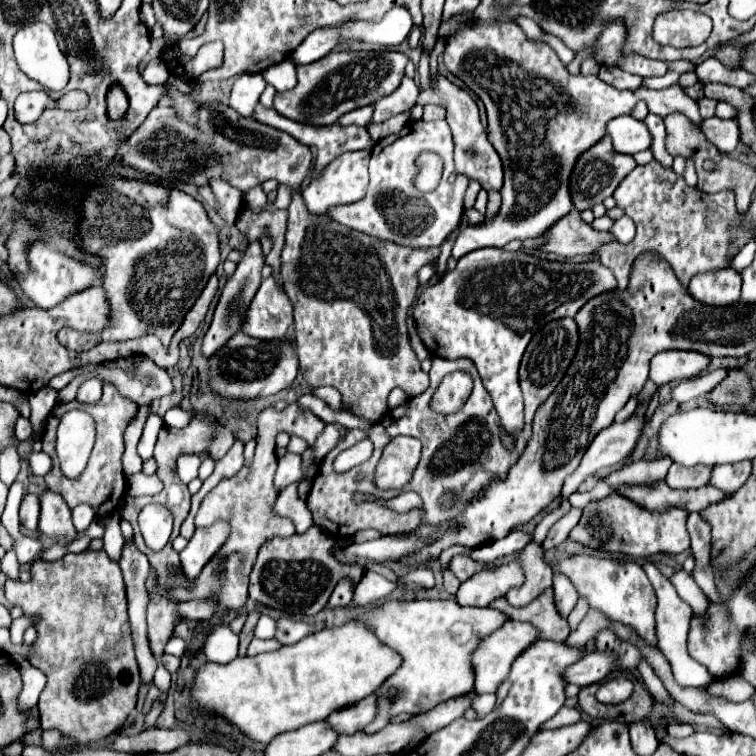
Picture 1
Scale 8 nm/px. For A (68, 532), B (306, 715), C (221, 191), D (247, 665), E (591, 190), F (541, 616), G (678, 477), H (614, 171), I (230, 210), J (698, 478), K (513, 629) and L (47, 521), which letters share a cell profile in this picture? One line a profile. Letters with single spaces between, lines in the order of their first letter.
A L
B D
C I
E H
F
G J
K

